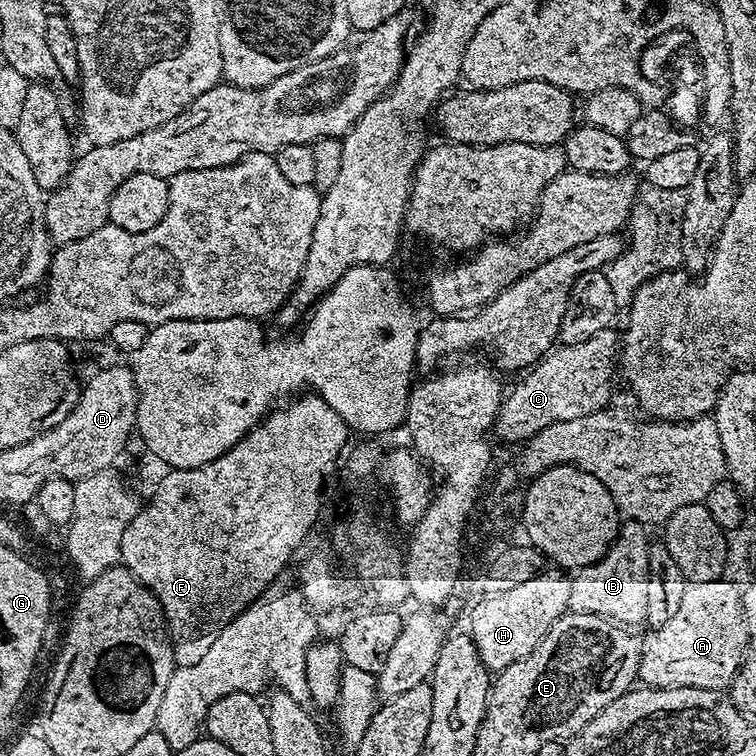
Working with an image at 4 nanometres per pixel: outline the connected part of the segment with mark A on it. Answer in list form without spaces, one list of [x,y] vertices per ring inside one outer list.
[[[729,578],[688,584],[675,615],[663,626],[651,629],[640,645],[638,680],[649,688],[705,688],[715,692],[727,689],[744,663],[748,652],[747,620],[744,617],[741,585]]]

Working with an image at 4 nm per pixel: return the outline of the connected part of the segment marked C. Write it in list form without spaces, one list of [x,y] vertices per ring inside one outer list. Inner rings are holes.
[[[615,327],[607,328],[606,330],[598,330],[598,334],[594,334],[594,338],[586,338],[586,342],[578,342],[577,344],[560,344],[553,347],[552,351],[531,368],[527,369],[519,377],[520,381],[513,386],[512,389],[507,389],[506,395],[500,401],[500,409],[496,415],[494,432],[501,436],[504,440],[509,440],[510,443],[519,445],[521,442],[527,442],[531,436],[538,434],[546,426],[554,426],[554,422],[570,422],[570,418],[586,418],[586,414],[594,414],[598,410],[609,407],[613,403],[612,400],[612,375],[617,375],[618,372],[618,332]]]

